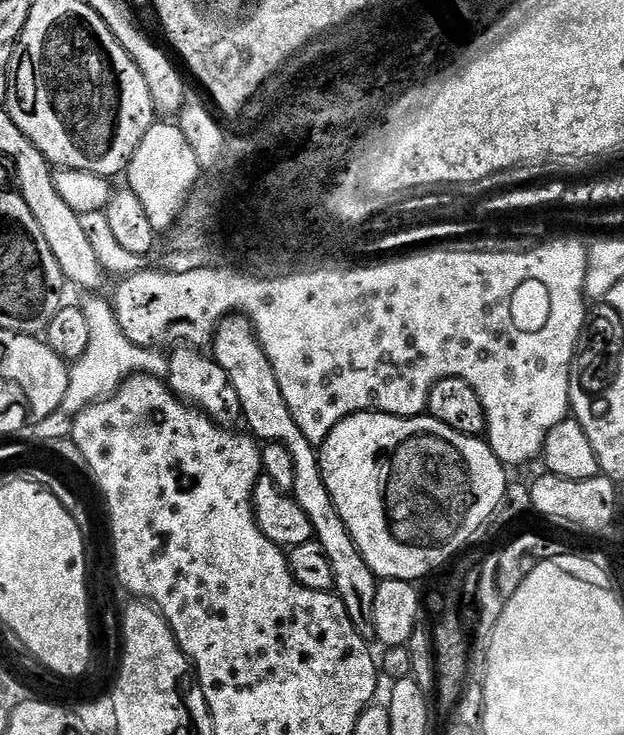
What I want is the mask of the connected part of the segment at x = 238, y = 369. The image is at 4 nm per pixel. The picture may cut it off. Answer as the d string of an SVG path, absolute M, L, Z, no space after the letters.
M233 314L220 322L216 329L216 338L210 345L214 359L230 378L230 386L238 390L238 402L243 423L248 423L247 431L257 441L269 444L281 444L290 450L290 458L294 458L294 486L291 495L296 497L298 506L306 510L306 518L310 518L312 535L316 543L326 550L326 558L330 558L330 566L334 570L334 592L346 606L346 614L350 614L350 622L366 638L375 637L374 630L374 594L378 577L372 573L368 563L362 558L358 546L352 541L352 535L346 530L334 502L330 498L330 490L326 490L326 482L322 478L320 457L317 449L298 430L298 422L294 422L294 414L290 414L290 406L286 406L286 398L282 398L282 386L278 386L278 378L274 374L274 366L270 366L270 358L266 358L260 339L256 337L256 329L243 314Z

